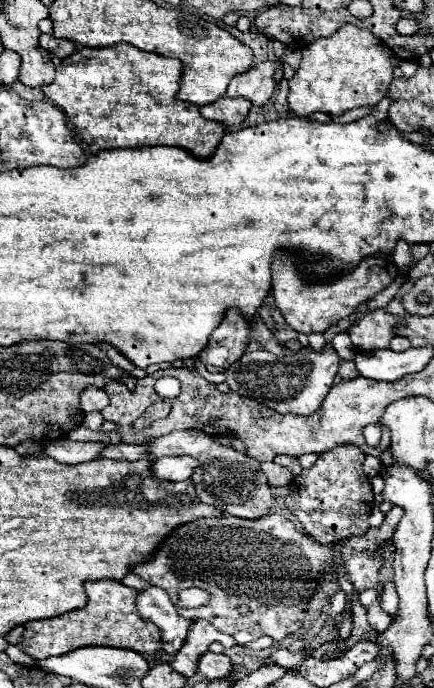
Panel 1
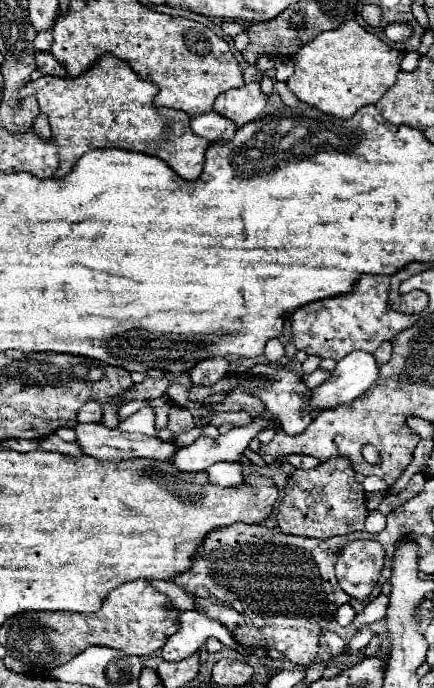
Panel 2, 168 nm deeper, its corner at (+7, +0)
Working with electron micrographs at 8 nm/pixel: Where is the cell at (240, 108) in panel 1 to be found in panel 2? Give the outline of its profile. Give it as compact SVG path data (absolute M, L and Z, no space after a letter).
M211 111L191 117L191 129L199 137L213 143L213 141L231 141L237 131L237 125L231 119L225 119L223 115Z

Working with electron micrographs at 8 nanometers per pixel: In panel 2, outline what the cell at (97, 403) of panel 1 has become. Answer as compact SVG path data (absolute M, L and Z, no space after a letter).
M87 401L81 409L79 409L79 415L77 415L77 421L79 423L101 423L101 417L103 417L103 405L101 401Z

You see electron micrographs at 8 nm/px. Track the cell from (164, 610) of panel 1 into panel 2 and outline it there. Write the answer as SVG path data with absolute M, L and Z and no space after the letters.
M179 611L179 631L169 637L169 641L161 649L161 657L165 661L179 661L195 651L199 651L205 641L215 635L225 647L237 647L237 641L231 637L231 633L213 619L207 619L205 615L197 611Z

